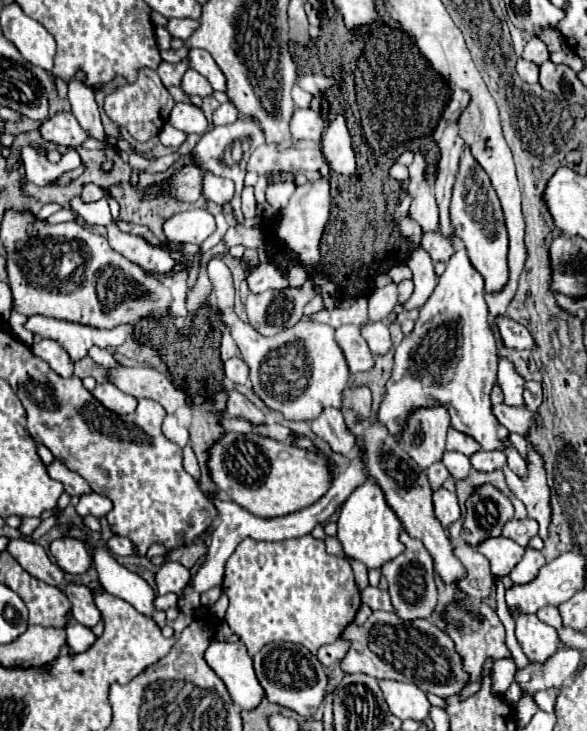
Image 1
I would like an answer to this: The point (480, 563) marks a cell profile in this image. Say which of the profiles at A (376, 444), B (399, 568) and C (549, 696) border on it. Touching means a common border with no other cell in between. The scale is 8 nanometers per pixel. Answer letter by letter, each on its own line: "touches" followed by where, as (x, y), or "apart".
A: touches (465, 574)
B: apart
C: apart

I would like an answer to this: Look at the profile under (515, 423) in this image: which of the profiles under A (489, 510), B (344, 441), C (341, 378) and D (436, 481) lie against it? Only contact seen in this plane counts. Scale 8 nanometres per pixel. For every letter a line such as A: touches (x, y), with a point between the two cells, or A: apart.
A: apart
B: apart
C: apart
D: apart

